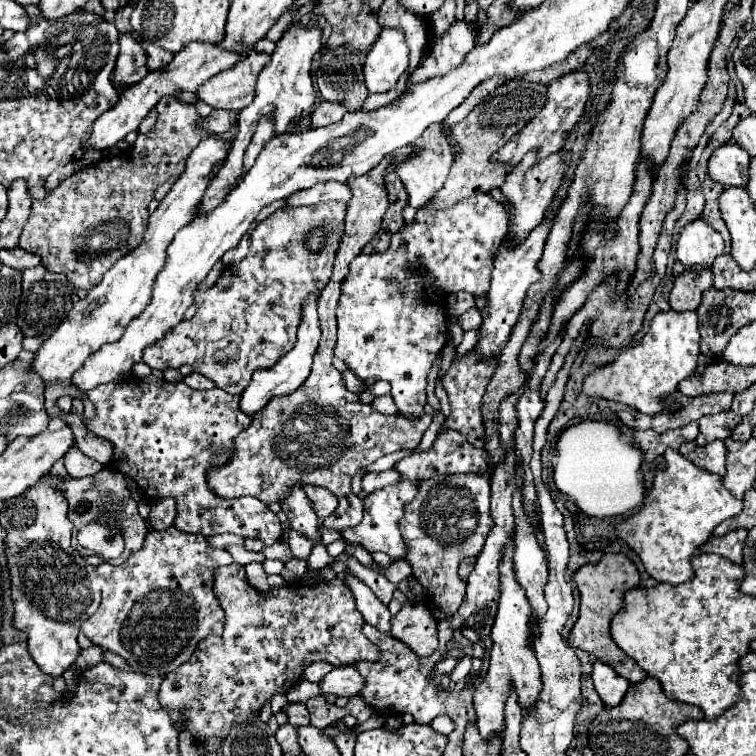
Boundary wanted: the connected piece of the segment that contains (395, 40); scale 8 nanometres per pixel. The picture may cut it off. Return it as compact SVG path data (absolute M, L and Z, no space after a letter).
M382 30L364 62L364 78L370 94L390 92L408 68L408 48L402 32Z

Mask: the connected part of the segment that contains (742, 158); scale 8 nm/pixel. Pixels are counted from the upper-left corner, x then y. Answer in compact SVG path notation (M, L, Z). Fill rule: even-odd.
M730 142L716 148L708 160L708 174L714 182L722 186L742 186L746 184L746 164L750 156L738 144Z

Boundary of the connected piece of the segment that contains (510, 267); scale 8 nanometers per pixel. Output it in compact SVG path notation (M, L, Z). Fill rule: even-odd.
M550 210L546 214L546 220L538 228L534 228L530 232L530 236L522 244L518 244L516 248L506 248L506 240L504 240L502 248L498 250L498 254L494 258L494 270L490 276L490 290L486 292L486 306L482 310L482 324L478 326L478 342L474 346L476 352L480 354L480 360L484 360L484 362L494 358L508 342L510 330L520 316L526 290L530 288L530 284L534 284L534 280L538 280L538 260L542 256L544 242L548 238L554 214L556 212Z

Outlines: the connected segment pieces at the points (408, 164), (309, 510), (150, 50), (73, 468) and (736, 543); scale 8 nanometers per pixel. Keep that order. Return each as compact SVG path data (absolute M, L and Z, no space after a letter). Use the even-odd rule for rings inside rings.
M434 123L426 128L424 134L414 144L410 144L416 150L414 156L396 164L396 174L400 176L402 184L406 186L406 192L410 196L410 206L416 210L422 208L430 200L430 196L434 192L438 192L438 188L442 188L442 184L446 182L446 176L450 172L450 166L454 162L452 148L446 142L446 138L442 136L442 127L442 124Z
M292 486L290 494L280 502L282 512L286 512L290 530L306 536L314 546L322 544L320 534L320 518L314 512L314 506L310 504L310 498L302 490L302 486Z
M142 42L142 48L144 48L144 52L146 52L146 58L148 58L146 66L148 66L150 72L166 66L166 64L172 60L172 56L174 56L172 52L166 52L164 48L158 48L156 44L146 44L146 42Z
M72 446L66 456L64 456L64 466L68 470L68 476L74 476L74 478L82 478L82 476L94 476L102 464L84 456L82 450L78 446Z
M744 528L732 530L726 536L720 536L720 538L712 536L706 544L700 546L700 552L714 552L714 554L720 554L720 556L732 560L734 564L740 564L742 562L744 538L746 538L746 530Z

